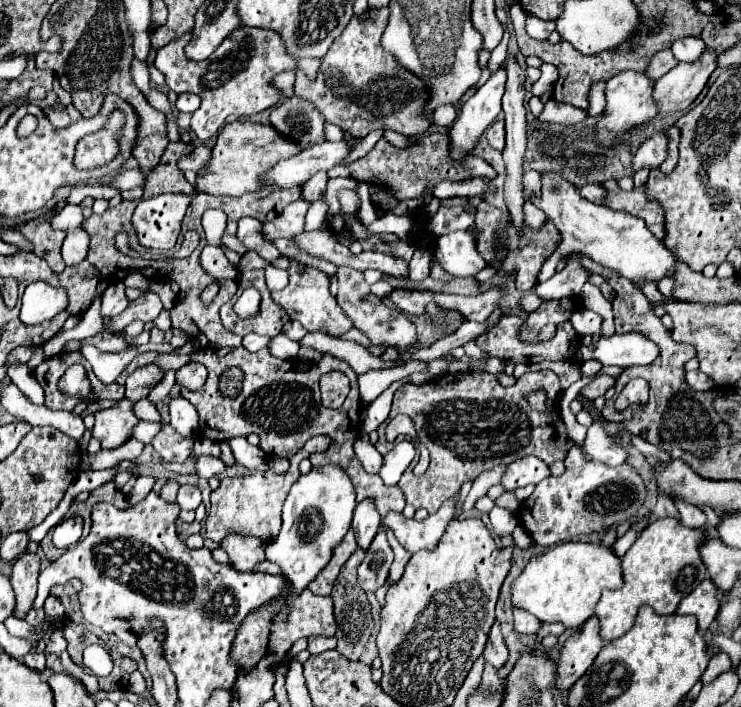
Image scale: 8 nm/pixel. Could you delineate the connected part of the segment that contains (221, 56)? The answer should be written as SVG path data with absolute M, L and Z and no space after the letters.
M238 27L230 37L222 41L222 45L212 53L212 57L204 61L186 59L184 47L188 39L190 33L158 49L154 65L156 69L160 69L160 73L164 73L168 89L196 93L202 99L200 109L192 113L192 121L190 121L190 129L200 141L214 137L224 127L230 115L248 117L278 105L278 101L284 97L276 87L270 85L270 81L276 73L296 67L296 59L286 53L278 33L266 29Z

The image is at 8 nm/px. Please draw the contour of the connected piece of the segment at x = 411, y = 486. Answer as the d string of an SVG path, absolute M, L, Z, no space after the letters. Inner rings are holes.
M474 371L456 375L448 373L434 383L420 387L412 383L402 385L394 395L392 411L388 417L398 413L410 415L418 431L418 441L428 447L432 457L424 477L414 477L412 469L402 475L398 487L406 493L406 501L416 509L424 507L434 513L448 497L458 493L466 481L474 481L484 469L510 465L524 455L540 457L546 461L546 465L564 461L574 441L568 435L558 433L558 395L560 383L552 371L524 373L516 385L508 389L502 387L494 375ZM540 389L546 391L548 413L532 409L526 399L528 393Z

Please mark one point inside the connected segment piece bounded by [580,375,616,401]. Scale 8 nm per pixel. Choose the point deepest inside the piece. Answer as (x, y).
(600, 385)

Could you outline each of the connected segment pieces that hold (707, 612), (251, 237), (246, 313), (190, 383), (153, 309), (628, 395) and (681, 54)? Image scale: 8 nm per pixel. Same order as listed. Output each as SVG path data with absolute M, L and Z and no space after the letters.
M704 579L688 597L684 597L684 601L680 601L676 609L678 615L694 615L698 619L700 633L704 633L712 625L718 611L720 611L718 589L708 579Z
M244 217L238 223L238 239L244 245L248 245L248 249L252 249L260 257L264 257L266 261L274 261L280 257L280 251L262 237L262 223L252 217Z
M250 287L238 297L236 313L240 317L250 317L250 315L254 315L258 311L258 305L260 305L260 293L254 287Z
M192 361L192 363L184 365L182 369L178 369L176 377L178 377L178 383L180 383L182 387L194 391L194 389L200 389L200 387L204 385L204 381L206 381L206 377L208 377L208 371L206 371L206 367L204 367L202 363Z
M146 291L142 297L130 301L130 305L126 307L126 311L122 313L122 319L114 317L114 319L112 319L112 325L114 325L116 329L124 329L124 327L126 327L130 321L134 321L134 319L140 319L140 321L148 323L148 321L154 321L154 319L160 315L162 309L164 309L164 307L162 307L160 297L158 297L156 293L152 293L152 291Z
M632 379L624 389L622 393L616 397L616 411L624 411L628 409L630 405L640 405L644 407L648 403L648 383L644 379Z
M684 37L680 41L672 43L672 53L678 61L694 61L704 51L704 41L700 37Z

